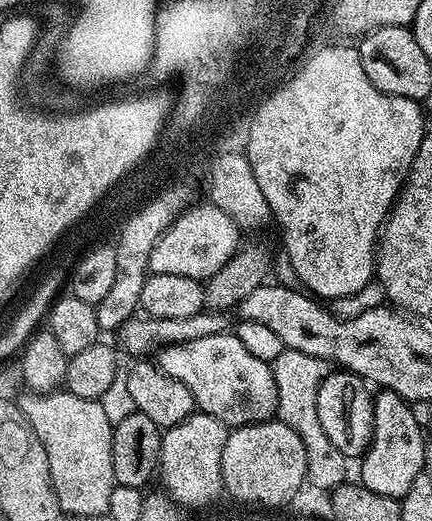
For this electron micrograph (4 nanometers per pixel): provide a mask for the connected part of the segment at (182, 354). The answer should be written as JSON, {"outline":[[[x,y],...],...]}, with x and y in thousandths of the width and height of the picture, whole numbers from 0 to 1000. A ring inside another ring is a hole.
{"outline":[[[546,637],[470,643],[470,651],[384,662],[361,679],[359,693],[375,716],[414,727],[414,735],[442,750],[463,791],[486,793],[523,820],[618,808],[641,791],[641,745],[630,699],[590,689]]]}

